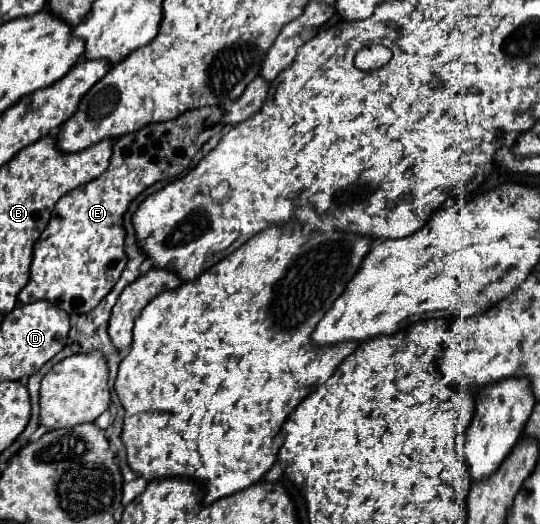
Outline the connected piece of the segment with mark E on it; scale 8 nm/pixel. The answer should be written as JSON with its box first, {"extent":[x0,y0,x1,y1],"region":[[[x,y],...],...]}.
{"extent":[19,107,223,313],"region":[[[201,107],[191,109],[187,113],[181,113],[179,117],[155,125],[147,125],[139,129],[139,133],[127,133],[119,137],[113,145],[111,163],[105,169],[103,175],[97,179],[69,191],[63,195],[53,211],[53,217],[45,231],[41,233],[35,251],[33,251],[33,263],[31,263],[31,279],[21,289],[19,301],[31,303],[39,299],[53,301],[59,309],[67,313],[89,313],[99,301],[113,289],[113,285],[119,281],[125,265],[127,265],[127,253],[125,253],[125,227],[123,227],[123,213],[127,211],[129,203],[143,193],[149,185],[165,179],[175,177],[181,171],[185,171],[193,159],[193,155],[217,133],[223,131],[223,109],[221,107]]]}

